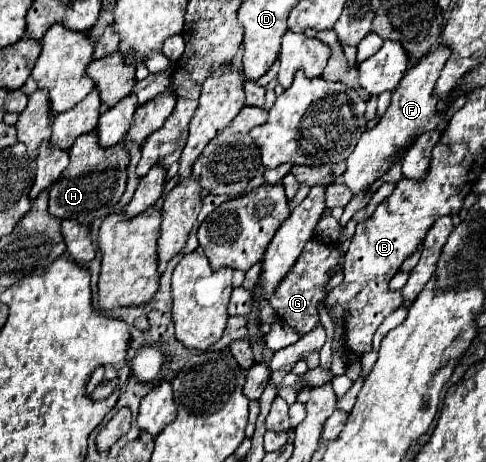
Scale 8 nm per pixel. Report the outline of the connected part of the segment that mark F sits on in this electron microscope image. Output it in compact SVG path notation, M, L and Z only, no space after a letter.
M437 44L427 56L423 56L423 60L417 60L403 76L403 80L397 84L397 88L393 90L393 98L391 104L387 108L387 112L381 116L379 124L371 130L367 130L361 140L357 142L353 154L347 158L347 172L343 174L345 178L345 186L355 194L361 188L369 186L373 180L377 180L383 172L387 172L387 168L391 166L389 156L397 154L397 150L405 148L407 140L413 134L423 134L427 130L435 130L435 126L441 124L441 118L435 116L435 106L437 100L431 96L433 88L435 88L435 80L439 78L439 72L443 70L443 64L447 60L447 56L451 56L449 48L443 48L443 44Z

